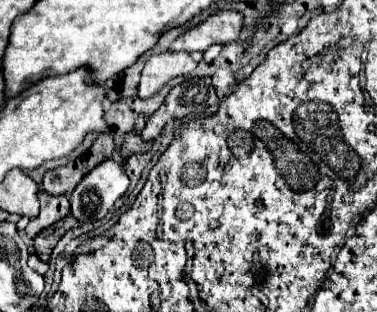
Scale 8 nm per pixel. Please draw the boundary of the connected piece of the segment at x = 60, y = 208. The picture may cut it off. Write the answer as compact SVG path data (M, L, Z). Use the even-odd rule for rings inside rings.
M39 189L37 195L39 195L39 201L41 201L41 211L39 211L37 217L33 217L29 221L29 225L25 229L27 237L35 237L41 229L45 229L45 227L53 225L55 221L63 219L71 209L71 203L69 203L69 199L65 195L55 197L55 195L45 193L43 189Z

